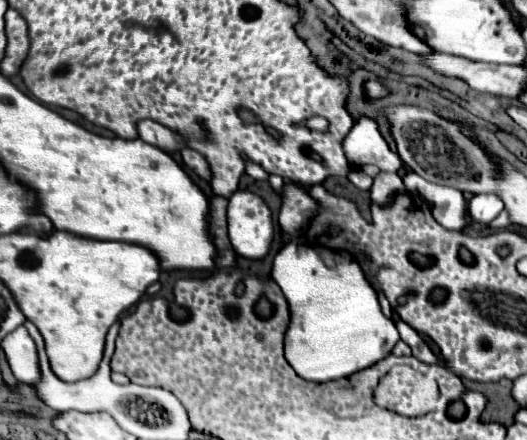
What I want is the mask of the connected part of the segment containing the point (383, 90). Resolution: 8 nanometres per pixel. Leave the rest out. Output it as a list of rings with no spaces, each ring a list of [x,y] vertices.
[[[367,80],[367,84],[365,84],[365,96],[369,100],[381,100],[381,98],[389,96],[389,88],[381,80]]]

